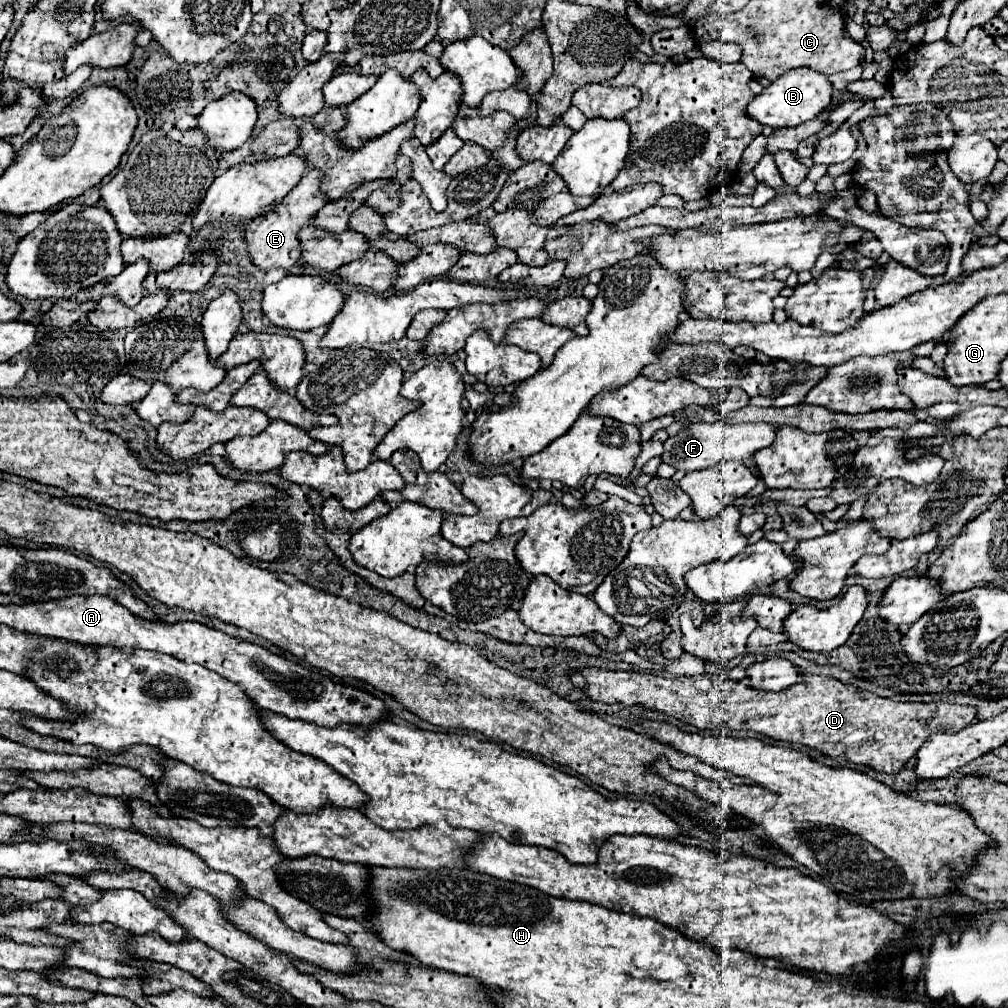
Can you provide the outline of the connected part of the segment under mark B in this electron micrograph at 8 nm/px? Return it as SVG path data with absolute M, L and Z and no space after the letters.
M799 67L799 69L791 69L783 73L769 87L765 87L751 101L751 105L747 107L747 113L751 113L751 117L755 117L759 123L771 125L775 129L795 127L815 119L821 111L825 111L831 105L831 93L833 93L833 85L825 73L809 69L809 67Z

